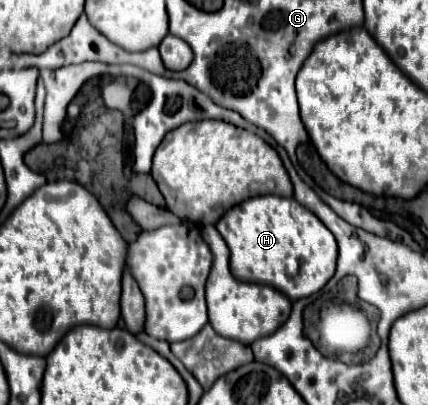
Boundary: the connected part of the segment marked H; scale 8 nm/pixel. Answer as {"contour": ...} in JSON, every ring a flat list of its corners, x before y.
{"contour":[[251,197,231,207,215,227,231,251,231,273,235,273,239,281,271,285,291,301,317,293,335,273,335,237,317,215,299,205,293,197]]}

